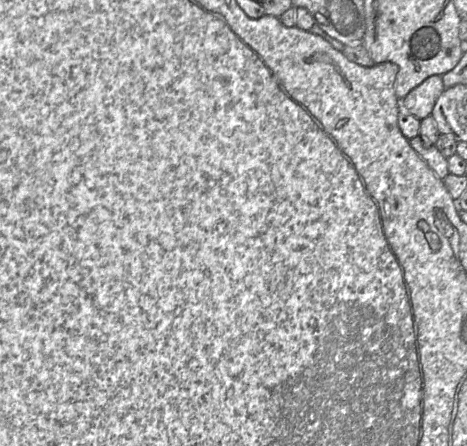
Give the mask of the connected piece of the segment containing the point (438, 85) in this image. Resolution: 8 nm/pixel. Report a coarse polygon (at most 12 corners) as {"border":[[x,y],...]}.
{"border":[[431,75],[401,99],[401,108],[427,118],[444,90]]}

